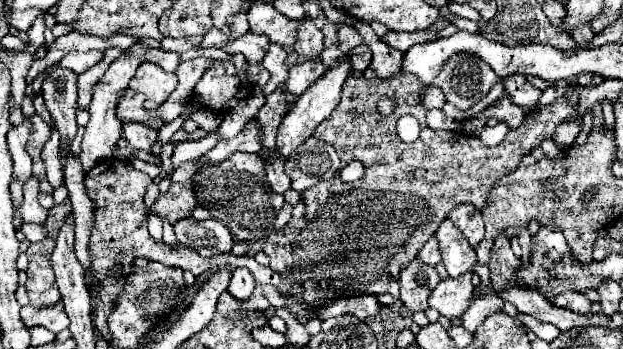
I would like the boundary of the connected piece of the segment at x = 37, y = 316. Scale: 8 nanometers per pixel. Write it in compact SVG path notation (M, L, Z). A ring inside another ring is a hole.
M62 301L54 307L42 307L42 309L34 309L34 307L22 307L20 309L20 315L22 315L22 321L28 325L28 327L34 327L34 325L42 325L46 327L48 331L52 333L60 333L62 329L66 329L70 323L66 311L64 311L64 305Z

